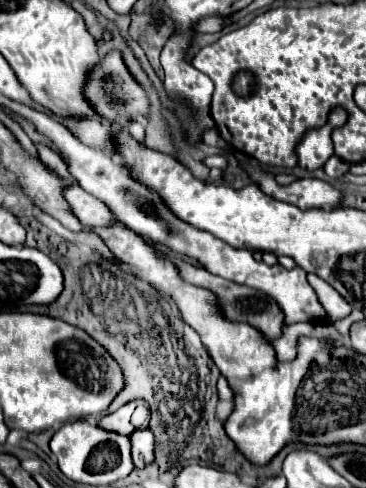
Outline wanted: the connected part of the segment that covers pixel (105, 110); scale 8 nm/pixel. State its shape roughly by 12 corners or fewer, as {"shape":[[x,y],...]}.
{"shape":[[119,50],[89,68],[83,96],[101,118],[149,118]]}

